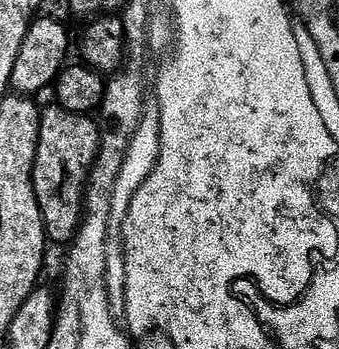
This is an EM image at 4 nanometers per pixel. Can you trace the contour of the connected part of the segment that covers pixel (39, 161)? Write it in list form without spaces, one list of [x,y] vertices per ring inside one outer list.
[[[51,104],[42,110],[38,151],[34,161],[34,187],[51,243],[70,244],[82,225],[86,185],[100,151],[100,126],[89,114],[68,112],[63,106]]]

